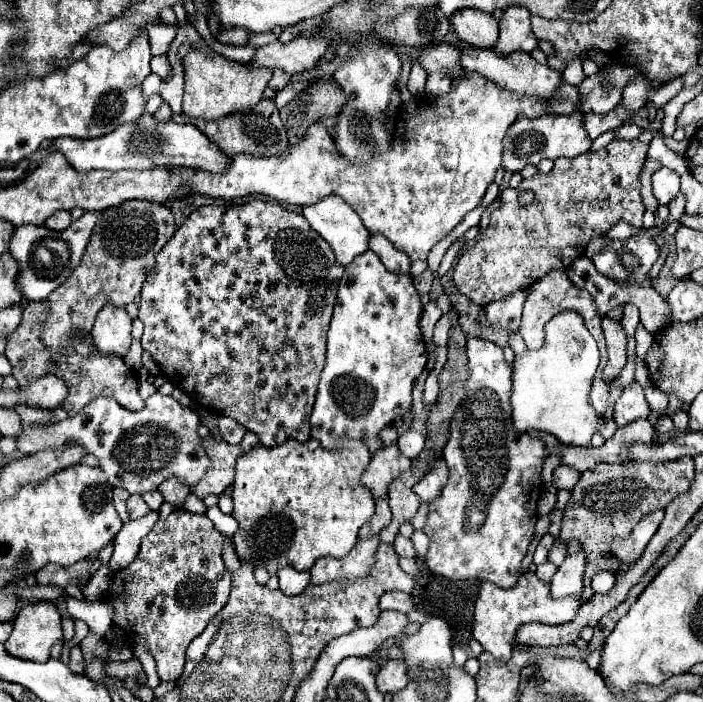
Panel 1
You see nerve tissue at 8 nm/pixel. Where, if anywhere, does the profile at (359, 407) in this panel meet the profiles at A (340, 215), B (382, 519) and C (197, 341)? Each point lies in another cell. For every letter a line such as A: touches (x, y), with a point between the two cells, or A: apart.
A: touches (356, 255)
B: apart
C: touches (325, 352)

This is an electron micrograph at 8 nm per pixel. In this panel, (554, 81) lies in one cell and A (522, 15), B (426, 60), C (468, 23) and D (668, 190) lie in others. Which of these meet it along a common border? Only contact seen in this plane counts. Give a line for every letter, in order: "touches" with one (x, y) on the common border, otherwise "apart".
A: touches (510, 53)
B: touches (460, 61)
C: touches (481, 47)
D: apart

